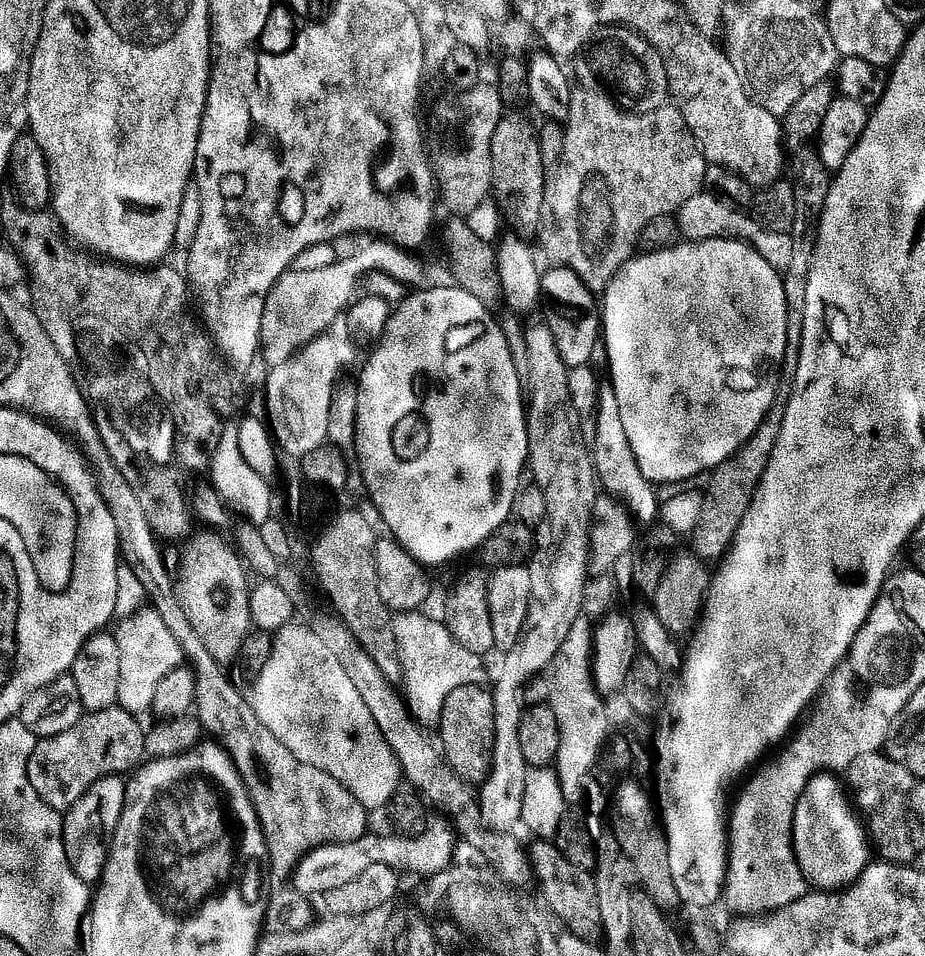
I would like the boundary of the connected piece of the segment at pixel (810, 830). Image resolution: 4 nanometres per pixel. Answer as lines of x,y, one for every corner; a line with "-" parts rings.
832,774
813,776
797,800
792,818
790,848
796,851
796,864
801,874
816,890
844,890
870,865
870,840
865,825
858,819
842,784
840,789
836,780
839,779

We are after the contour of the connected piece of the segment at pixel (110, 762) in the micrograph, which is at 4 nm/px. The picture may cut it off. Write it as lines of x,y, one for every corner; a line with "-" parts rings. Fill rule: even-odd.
116,711
93,712
85,715
70,730
41,739
34,751
27,753
27,787
51,808
67,810
92,785
107,781
107,776
127,773
137,763
132,753
132,731
136,724
130,713

